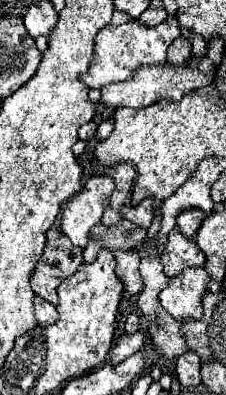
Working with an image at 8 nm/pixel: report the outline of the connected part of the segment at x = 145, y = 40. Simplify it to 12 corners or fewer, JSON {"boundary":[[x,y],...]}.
{"boundary":[[175,17],[137,21],[97,33],[81,83],[101,89],[133,77],[141,65],[167,63],[181,37]]}

